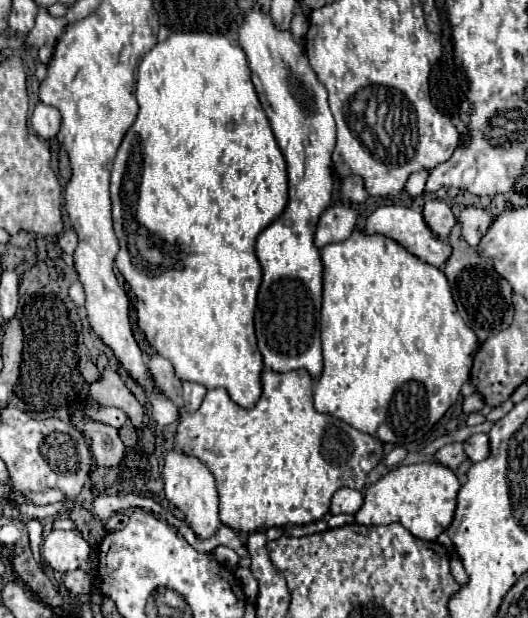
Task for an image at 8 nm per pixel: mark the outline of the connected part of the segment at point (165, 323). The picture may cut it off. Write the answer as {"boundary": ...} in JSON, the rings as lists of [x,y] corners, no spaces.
{"boundary":[[[171,33],[167,41],[157,43],[139,63],[137,71],[137,103],[139,115],[135,123],[125,133],[125,139],[117,151],[113,171],[111,171],[111,201],[113,201],[113,225],[119,239],[119,255],[115,259],[117,269],[131,285],[131,291],[137,295],[137,323],[145,333],[147,341],[159,355],[165,355],[175,367],[175,375],[181,381],[201,383],[207,389],[223,387],[229,397],[243,409],[255,407],[261,397],[261,373],[263,357],[257,347],[253,315],[257,307],[257,291],[261,285],[261,265],[255,255],[257,235],[273,223],[287,205],[287,165],[285,157],[275,141],[275,135],[269,127],[269,119],[259,103],[255,87],[251,83],[251,73],[247,67],[245,53],[239,45],[233,45],[225,35],[219,33]]]}

